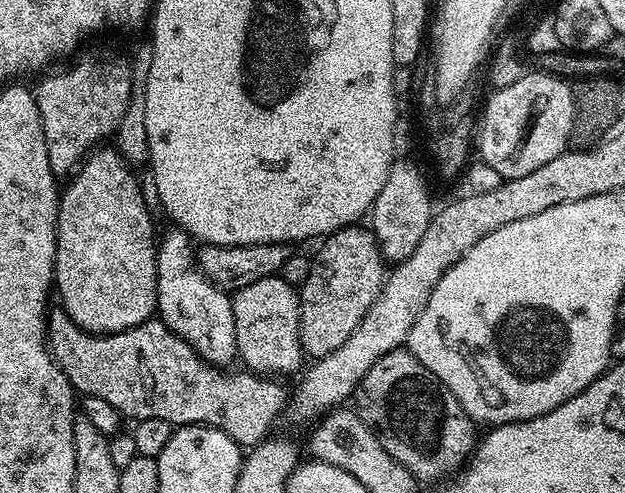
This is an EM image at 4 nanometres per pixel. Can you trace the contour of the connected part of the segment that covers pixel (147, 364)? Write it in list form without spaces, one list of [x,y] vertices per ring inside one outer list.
[[[54,310],[46,317],[46,346],[50,349],[55,365],[64,373],[64,377],[68,377],[75,392],[106,401],[127,420],[159,419],[171,425],[200,423],[208,427],[220,427],[238,442],[239,447],[253,449],[259,443],[266,442],[271,434],[270,426],[281,417],[285,407],[287,410],[288,391],[278,384],[281,382],[270,377],[259,377],[246,369],[225,375],[221,366],[205,363],[157,317],[151,317],[145,323],[115,335],[89,335],[72,321],[72,317],[68,317],[66,311]]]

